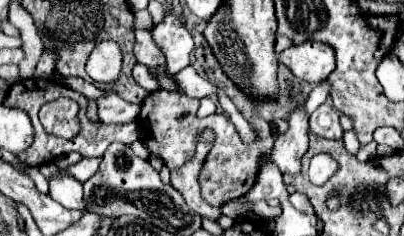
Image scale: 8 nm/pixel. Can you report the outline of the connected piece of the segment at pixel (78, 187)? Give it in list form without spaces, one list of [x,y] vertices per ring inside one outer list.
[[[54,163],[40,165],[42,175],[50,183],[50,197],[64,205],[66,209],[82,209],[82,183],[74,179],[70,173],[60,171]]]

